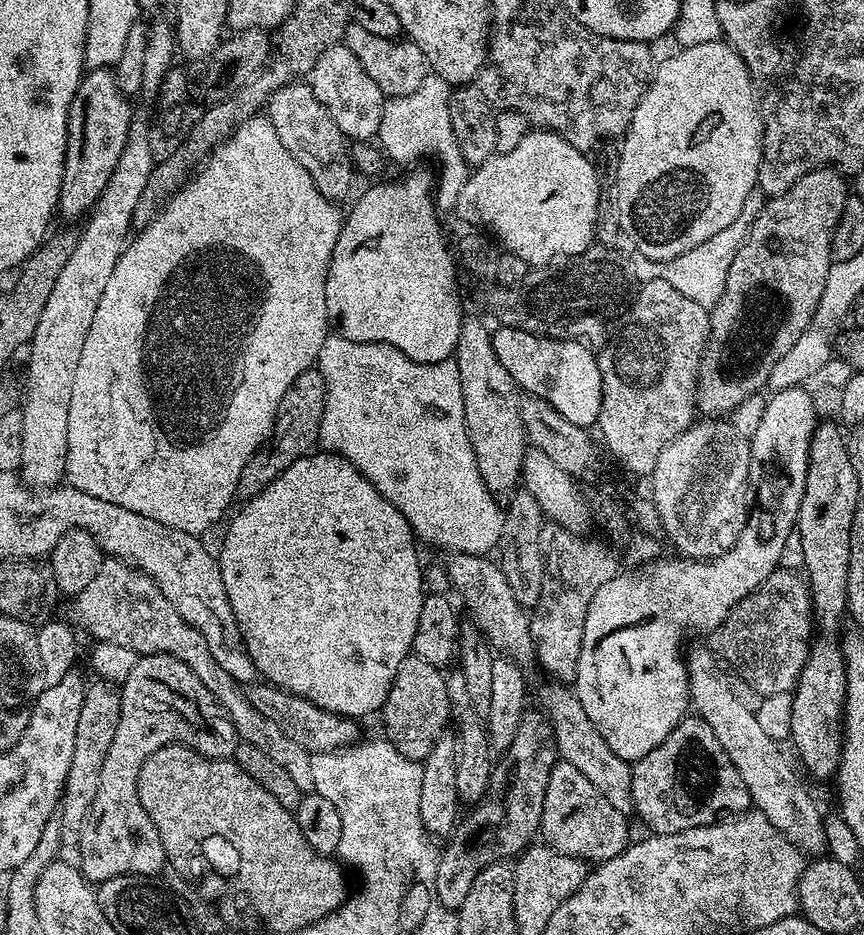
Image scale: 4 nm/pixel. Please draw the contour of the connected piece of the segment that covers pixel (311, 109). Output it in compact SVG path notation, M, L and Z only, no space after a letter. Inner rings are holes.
M293 82L282 86L268 99L266 105L266 118L274 126L278 134L278 142L290 150L290 154L310 174L314 180L314 186L318 188L327 200L340 202L340 199L348 192L354 177L354 165L350 155L349 141L338 130L334 118L314 98L314 90L311 83Z

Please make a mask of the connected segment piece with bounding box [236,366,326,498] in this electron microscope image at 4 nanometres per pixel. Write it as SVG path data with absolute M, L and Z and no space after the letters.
M310 367L298 378L294 378L290 390L282 394L282 402L278 402L276 421L272 423L271 436L254 453L250 462L246 462L238 478L237 497L251 498L262 494L262 490L266 490L266 486L270 486L270 482L274 482L274 478L282 474L282 470L286 470L296 460L309 455L317 447L320 439L320 423L324 413L325 394L326 386L319 367Z

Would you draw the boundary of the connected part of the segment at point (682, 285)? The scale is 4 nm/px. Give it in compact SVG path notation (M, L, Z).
M759 190L754 191L746 198L746 202L742 202L742 214L738 214L738 218L734 218L734 222L730 222L730 226L726 226L726 230L718 230L718 234L714 234L714 238L706 238L706 242L702 242L702 246L694 246L694 250L686 250L686 254L673 260L641 259L639 263L641 270L644 271L643 279L670 282L670 286L674 286L674 290L686 294L686 298L690 298L690 302L698 302L698 306L711 310L726 290L726 274L730 274L734 254L738 254L738 250L744 245L750 226L754 222L754 218L758 218L765 203L764 193Z

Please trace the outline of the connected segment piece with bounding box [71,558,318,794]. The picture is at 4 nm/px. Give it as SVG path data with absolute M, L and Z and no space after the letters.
M105 559L94 582L90 582L90 586L86 586L86 590L75 597L73 604L76 605L72 608L71 619L81 629L84 627L93 636L93 641L128 647L140 656L166 654L170 658L178 658L178 662L186 662L186 666L190 666L190 670L198 674L202 686L206 686L206 690L214 694L243 743L258 746L258 750L263 750L277 766L282 766L282 770L290 774L300 793L307 794L317 787L313 753L298 746L298 742L286 738L286 734L282 734L282 730L278 730L274 722L270 722L263 714L258 714L254 706L250 706L245 689L234 678L230 678L230 674L226 674L226 670L218 666L214 654L210 654L206 638L202 638L202 634L198 634L194 626L187 624L182 614L178 614L178 610L170 606L170 602L166 602L166 594L162 594L162 590L158 590L156 583L146 574L136 568L129 568L120 560Z

